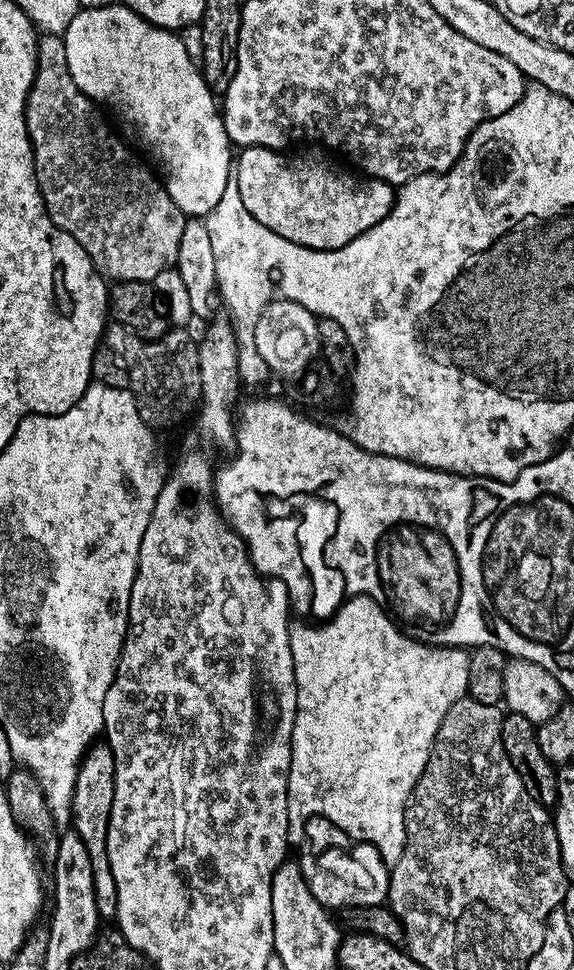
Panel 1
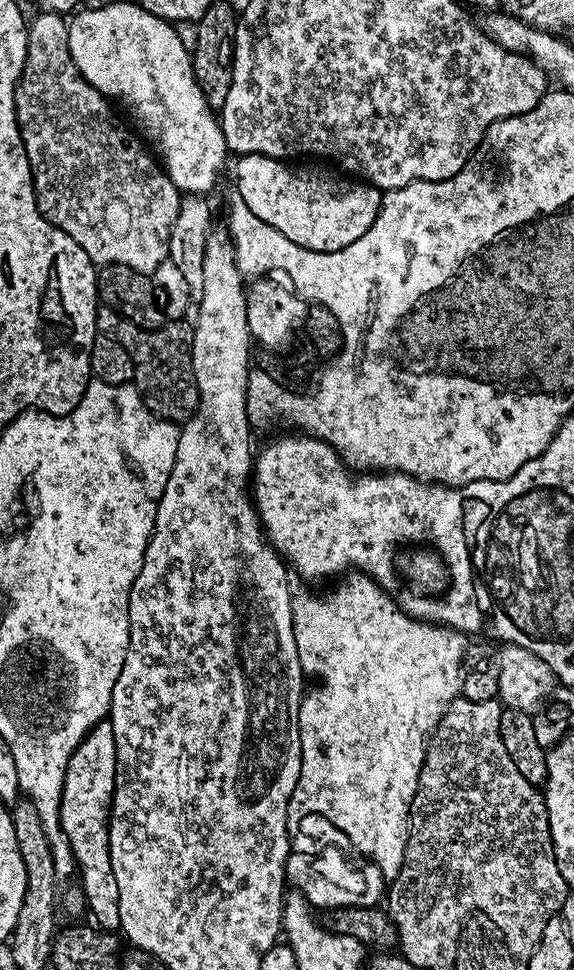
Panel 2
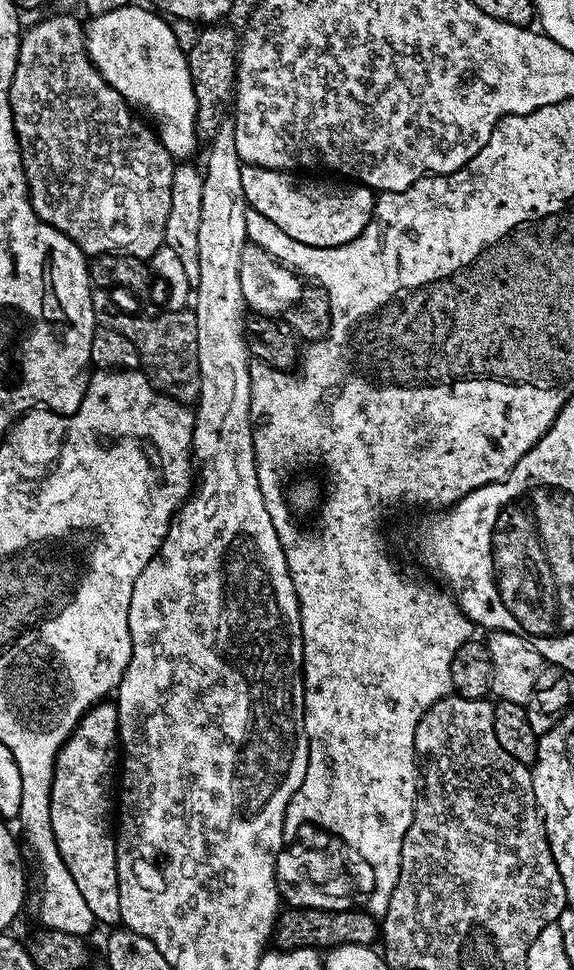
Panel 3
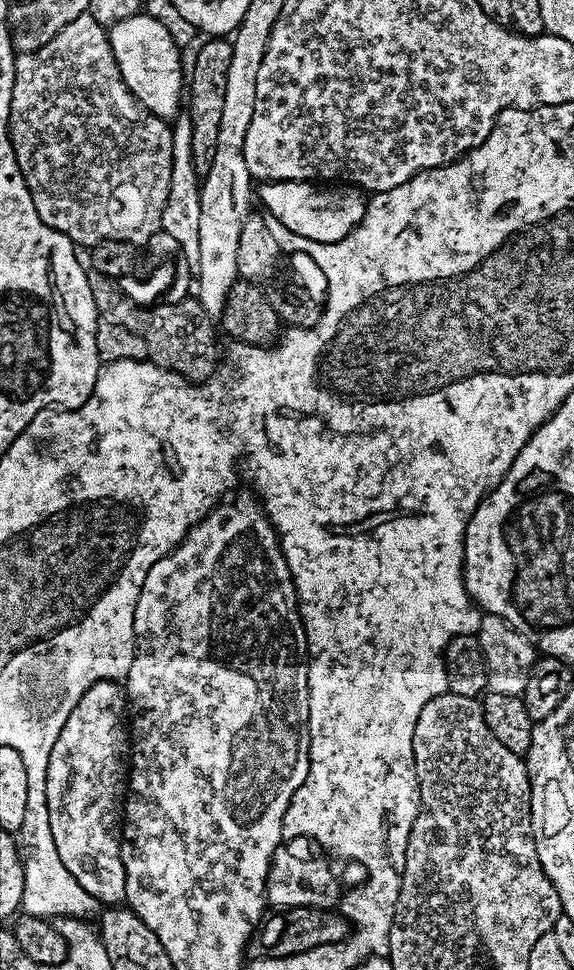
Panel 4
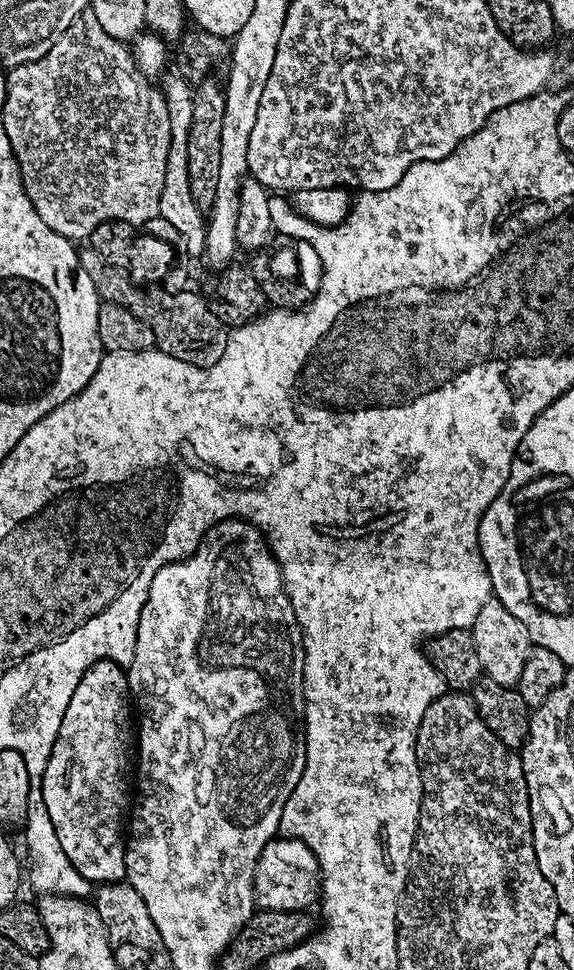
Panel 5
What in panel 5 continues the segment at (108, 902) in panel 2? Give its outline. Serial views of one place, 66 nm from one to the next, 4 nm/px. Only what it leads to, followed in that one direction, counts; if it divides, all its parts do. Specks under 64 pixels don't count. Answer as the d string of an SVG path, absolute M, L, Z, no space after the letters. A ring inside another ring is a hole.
M98 660L89 666L86 674L82 674L82 678L76 683L76 689L70 698L70 706L66 706L62 726L50 750L50 762L46 762L42 778L42 802L46 802L46 814L50 814L54 834L58 834L58 842L66 858L75 866L78 874L82 874L82 878L96 886L119 884L128 874L124 849L126 813L129 811L128 788L130 792L128 763L131 760L133 763L134 712L130 707L128 673L112 660Z

